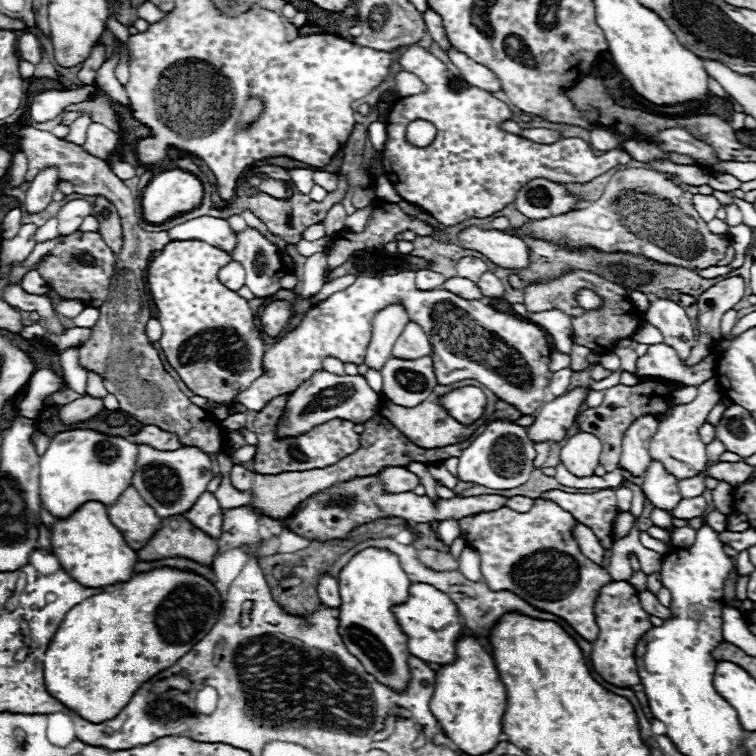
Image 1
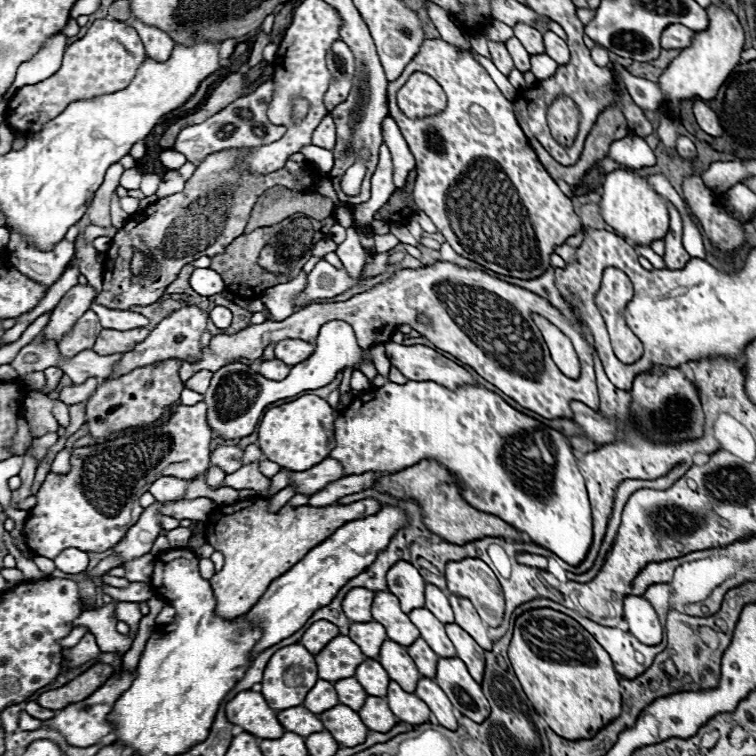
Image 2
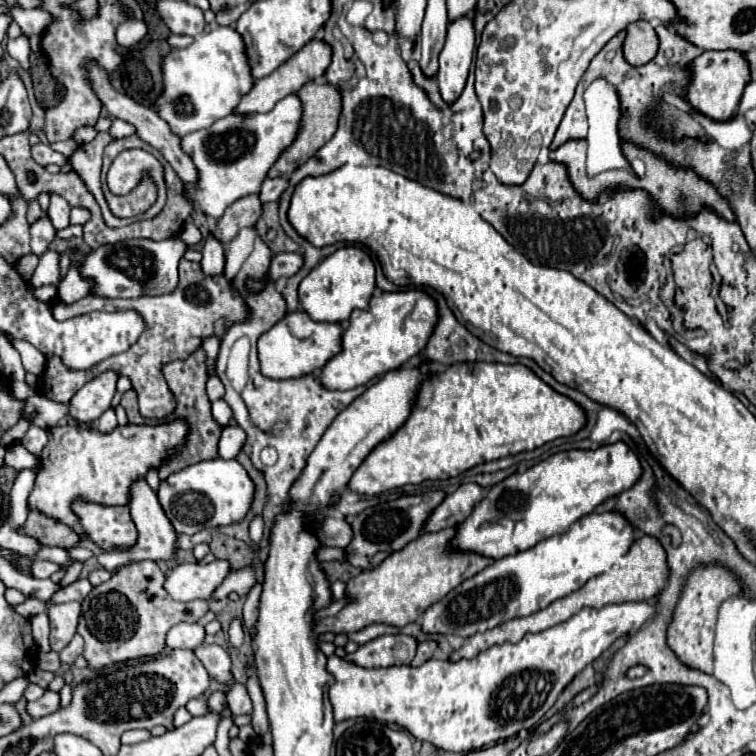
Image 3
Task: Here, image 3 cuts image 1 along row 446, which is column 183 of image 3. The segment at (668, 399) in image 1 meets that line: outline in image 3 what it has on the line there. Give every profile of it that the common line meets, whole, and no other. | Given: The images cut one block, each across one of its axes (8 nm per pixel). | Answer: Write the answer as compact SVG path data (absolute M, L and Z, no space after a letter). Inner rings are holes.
M130 562L118 568L108 582L92 588L92 592L82 602L78 634L84 638L84 658L94 670L98 670L128 658L156 656L164 650L166 632L174 624L198 620L206 612L206 600L172 600L164 590L164 574L156 562Z

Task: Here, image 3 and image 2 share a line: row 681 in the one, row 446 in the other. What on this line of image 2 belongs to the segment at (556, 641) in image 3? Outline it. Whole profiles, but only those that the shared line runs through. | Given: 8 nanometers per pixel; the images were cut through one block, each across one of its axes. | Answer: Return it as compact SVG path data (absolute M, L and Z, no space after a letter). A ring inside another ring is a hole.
M412 380L406 382L406 384L388 382L382 388L366 390L366 392L360 392L358 396L354 396L350 406L340 412L340 416L336 418L334 426L336 426L336 432L334 432L336 446L332 448L330 458L340 460L342 466L346 468L346 474L364 474L364 472L370 472L370 470L376 470L376 472L400 472L404 468L410 468L410 466L418 464L420 460L434 458L434 460L442 462L448 470L454 472L454 476L456 476L456 480L460 484L464 500L468 504L472 504L474 508L506 520L514 528L526 532L538 546L554 552L558 558L562 558L564 562L568 562L572 566L578 566L586 558L586 552L588 552L588 548L592 544L592 516L590 516L590 504L588 504L588 494L586 494L584 478L582 478L578 466L576 466L576 456L572 454L572 446L570 446L568 438L560 430L554 430L554 428L550 428L550 426L546 426L546 424L542 424L542 422L538 422L538 420L534 420L534 418L514 410L498 394L494 394L494 392L482 388L482 386L462 386L462 388L452 392L452 390L448 390L448 388L444 388L444 386L436 384L436 382L412 382Z

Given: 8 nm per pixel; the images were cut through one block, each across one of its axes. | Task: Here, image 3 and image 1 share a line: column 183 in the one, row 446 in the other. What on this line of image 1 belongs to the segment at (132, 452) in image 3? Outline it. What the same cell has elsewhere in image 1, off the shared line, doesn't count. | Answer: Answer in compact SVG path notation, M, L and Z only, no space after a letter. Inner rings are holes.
M438 384L438 386L434 388L432 396L430 396L428 400L420 402L420 404L414 406L414 408L404 408L404 406L398 406L398 404L394 404L394 402L390 402L390 400L382 400L382 404L380 404L380 414L386 416L388 420L392 420L392 424L396 424L396 428L400 428L400 432L404 432L404 436L408 436L414 444L420 444L420 448L444 448L444 446L448 446L448 444L460 444L460 440L470 438L470 436L478 430L478 426L482 426L482 424L486 422L488 416L484 416L482 420L478 420L478 422L474 422L474 424L470 424L470 426L456 422L456 420L442 408L442 404L440 404L442 396L446 396L446 394L448 394L450 390L454 390L454 388L458 388L458 386L440 386L440 384Z

